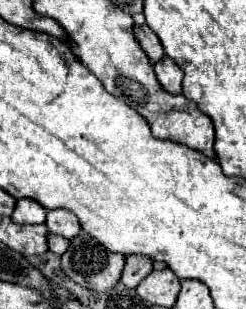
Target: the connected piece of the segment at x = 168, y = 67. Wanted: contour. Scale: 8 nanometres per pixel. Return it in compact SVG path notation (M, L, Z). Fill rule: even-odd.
M161 57L155 63L155 73L157 79L161 81L161 85L169 91L169 93L181 93L181 83L183 83L183 71L181 67L171 59L171 57Z

